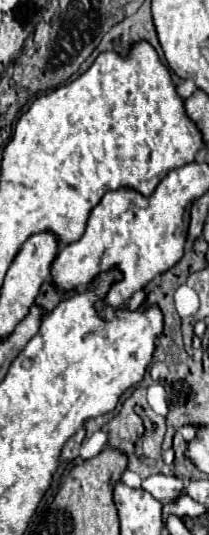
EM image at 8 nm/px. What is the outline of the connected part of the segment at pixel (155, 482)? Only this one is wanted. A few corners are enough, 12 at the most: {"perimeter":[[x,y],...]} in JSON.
{"perimeter":[[151,475],[143,489],[167,503],[181,493],[183,481],[175,475]]}

